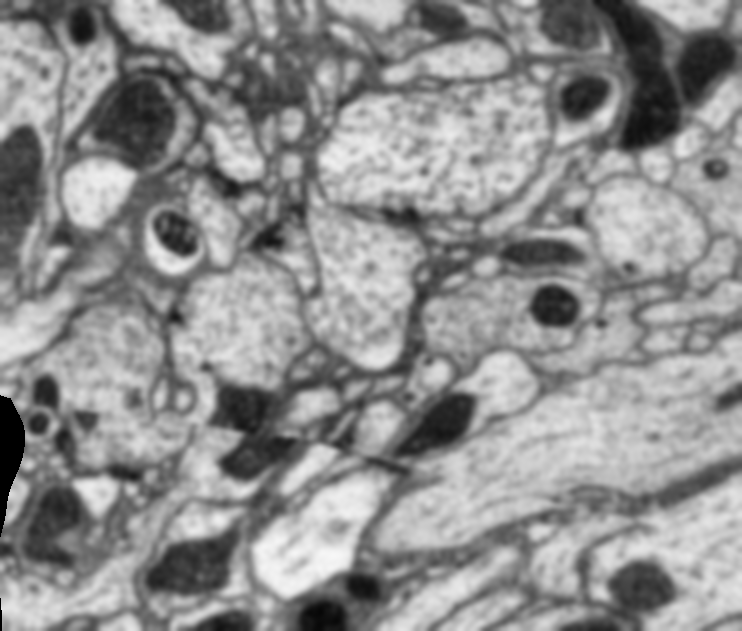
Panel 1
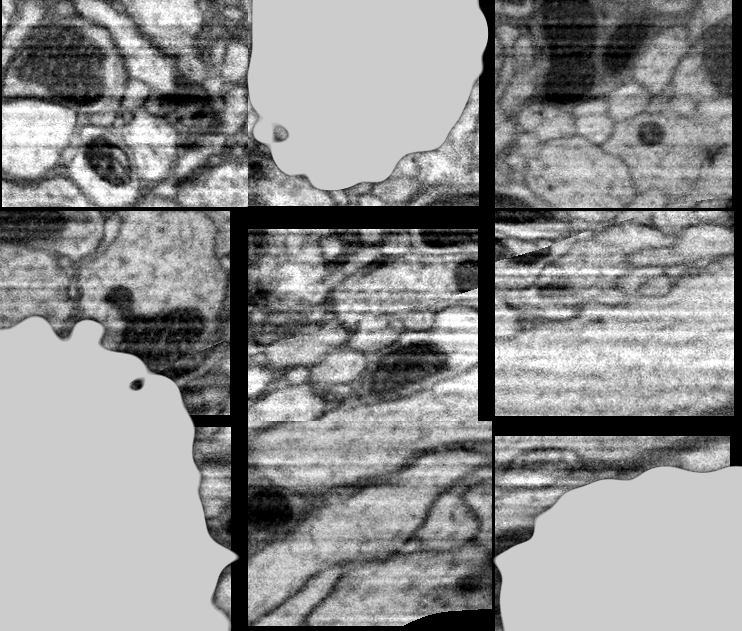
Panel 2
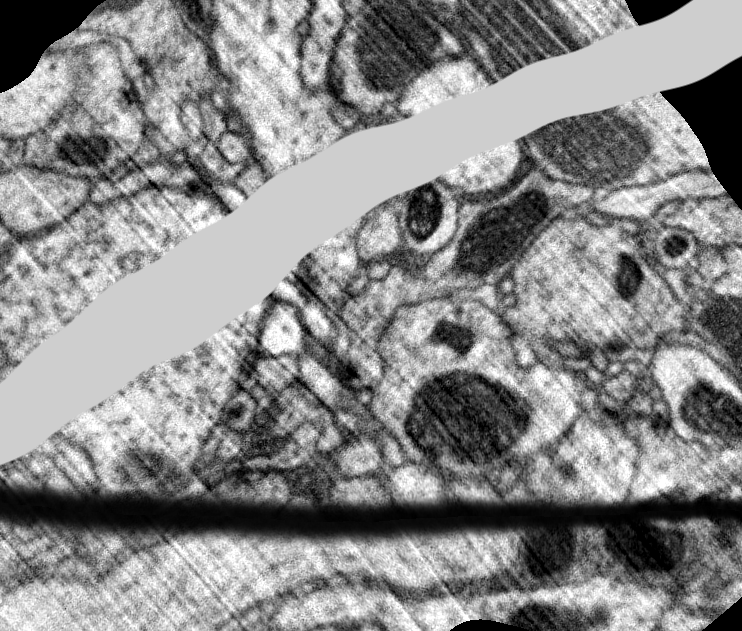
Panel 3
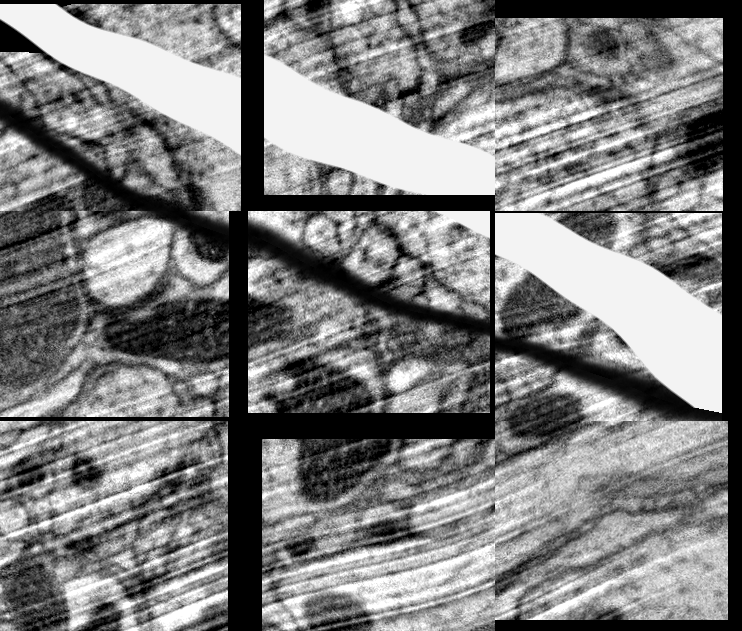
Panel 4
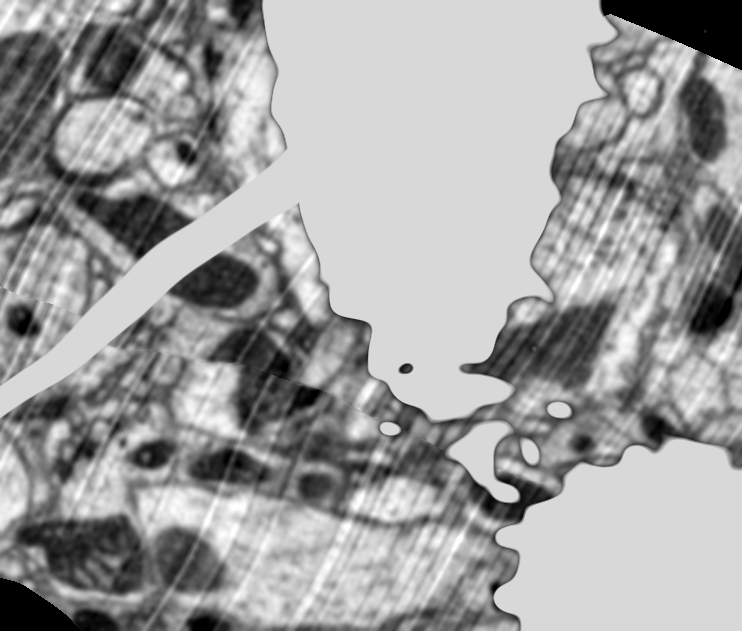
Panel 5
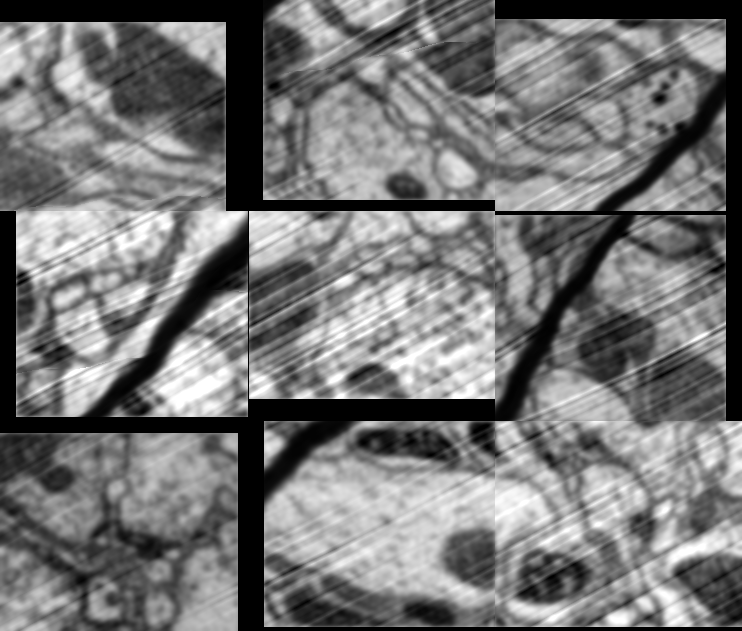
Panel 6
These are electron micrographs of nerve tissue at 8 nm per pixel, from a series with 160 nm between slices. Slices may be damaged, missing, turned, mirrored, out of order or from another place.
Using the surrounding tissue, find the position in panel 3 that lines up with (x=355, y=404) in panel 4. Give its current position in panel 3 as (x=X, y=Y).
(x=410, y=431)

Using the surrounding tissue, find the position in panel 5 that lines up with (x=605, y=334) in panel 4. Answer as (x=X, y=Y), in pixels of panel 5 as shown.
(x=592, y=398)

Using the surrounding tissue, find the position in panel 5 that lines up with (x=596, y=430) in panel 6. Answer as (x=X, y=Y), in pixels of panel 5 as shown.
(x=72, y=390)

